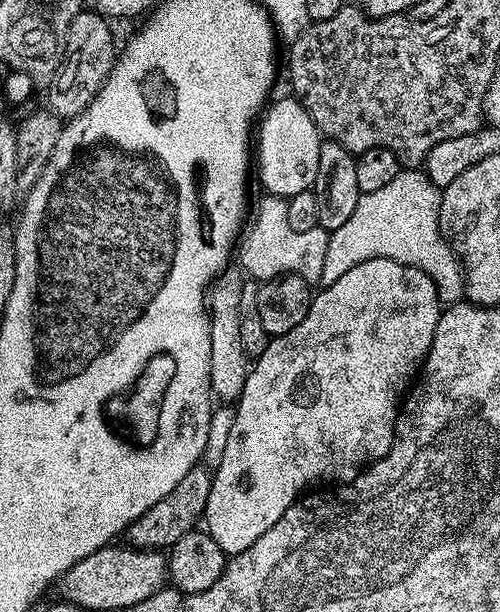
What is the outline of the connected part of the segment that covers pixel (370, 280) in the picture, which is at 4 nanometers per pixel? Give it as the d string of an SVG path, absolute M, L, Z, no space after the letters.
M373 258L369 262L361 262L337 282L327 284L324 292L314 293L309 314L305 314L304 320L298 326L293 326L289 334L281 334L271 338L265 346L264 353L253 360L247 373L247 381L241 390L237 403L234 405L235 421L233 430L229 430L229 442L225 442L225 454L221 454L221 462L214 465L211 477L211 489L209 490L209 502L203 511L205 521L205 531L211 535L213 542L221 546L221 550L226 552L228 557L241 554L265 534L279 519L289 506L299 499L306 484L311 484L314 480L335 480L331 482L349 482L360 471L372 464L376 460L385 458L393 446L395 437L395 418L401 407L401 401L412 383L413 377L418 373L423 359L427 357L427 348L430 345L433 334L437 330L437 322L441 311L441 301L439 291L435 288L435 283L429 279L420 268L411 268L401 262L393 262L385 258Z

